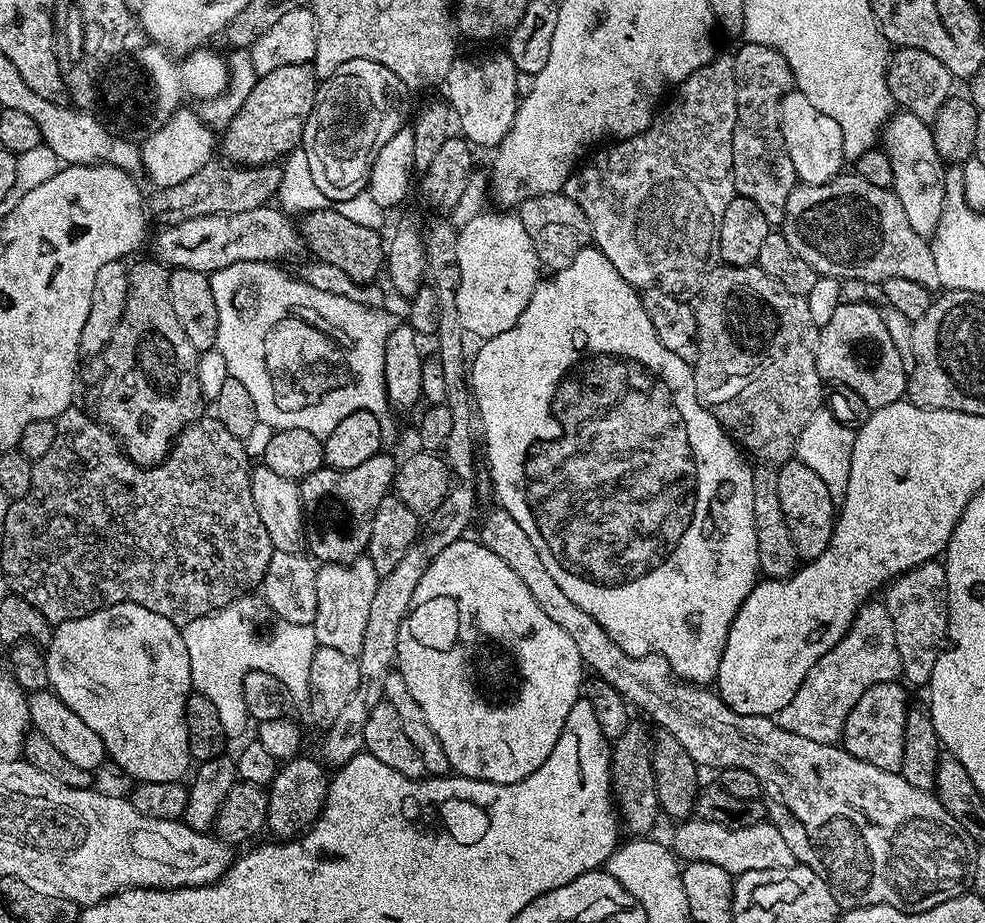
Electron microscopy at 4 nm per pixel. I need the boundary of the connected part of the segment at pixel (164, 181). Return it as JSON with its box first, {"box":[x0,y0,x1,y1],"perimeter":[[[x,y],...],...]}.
{"box":[141,106,216,188],"perimeter":[[[182,106],[176,110],[154,134],[141,145],[141,165],[148,172],[155,187],[169,188],[184,182],[186,178],[211,161],[216,148],[213,129],[207,126],[197,111]]]}

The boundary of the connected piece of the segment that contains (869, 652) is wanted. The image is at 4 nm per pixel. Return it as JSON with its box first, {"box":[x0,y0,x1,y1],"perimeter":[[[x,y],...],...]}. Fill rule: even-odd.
{"box":[774,602,900,742],"perimeter":[[[869,602],[852,619],[850,630],[846,630],[843,638],[830,651],[822,654],[822,658],[818,658],[818,662],[812,667],[810,674],[806,674],[802,686],[798,686],[798,694],[794,694],[794,698],[790,698],[790,702],[786,706],[782,706],[782,710],[776,713],[774,719],[777,724],[782,726],[782,730],[790,730],[802,738],[825,742],[839,741],[844,735],[846,718],[850,714],[850,710],[854,710],[858,698],[862,698],[862,694],[866,694],[866,690],[870,690],[870,686],[878,686],[882,682],[896,680],[900,675],[900,655],[898,654],[898,642],[894,638],[894,622],[883,602],[876,602],[876,604]]]}

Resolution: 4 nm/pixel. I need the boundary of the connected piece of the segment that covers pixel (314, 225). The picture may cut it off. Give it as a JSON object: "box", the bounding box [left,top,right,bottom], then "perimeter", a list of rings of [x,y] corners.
{"box":[298,206,384,284],"perimeter":[[[334,206],[305,212],[301,220],[304,221],[299,221],[298,224],[300,235],[304,237],[307,251],[312,251],[311,255],[315,259],[330,262],[330,266],[338,266],[338,270],[350,274],[350,278],[354,278],[354,282],[359,284],[371,284],[377,279],[375,276],[384,264],[384,240],[377,229],[362,226],[338,214]]]}

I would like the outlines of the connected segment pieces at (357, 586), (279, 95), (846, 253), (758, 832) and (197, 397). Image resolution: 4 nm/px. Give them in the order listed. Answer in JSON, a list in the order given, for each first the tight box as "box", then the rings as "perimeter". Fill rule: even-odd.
[{"box":[312,558,381,658],"perimeter":[[[353,558],[335,564],[321,563],[316,570],[318,612],[312,623],[315,643],[322,648],[338,650],[356,658],[362,650],[362,638],[369,617],[370,602],[378,589],[381,577],[374,570],[374,562],[367,558]]]},{"box":[218,64,318,168],"perimeter":[[[295,64],[281,66],[278,70],[270,70],[270,74],[259,77],[256,85],[238,109],[233,120],[222,132],[218,140],[218,148],[224,151],[225,161],[253,168],[259,164],[274,164],[283,161],[288,153],[301,147],[306,122],[310,118],[310,110],[314,110],[314,98],[318,87],[316,69],[311,64]]]},{"box":[782,174,940,290],"perimeter":[[[841,174],[821,184],[797,183],[786,200],[782,231],[794,254],[798,254],[798,258],[819,275],[835,276],[839,281],[862,278],[869,286],[879,285],[890,278],[910,278],[910,282],[918,282],[918,286],[926,286],[929,290],[940,288],[931,243],[910,226],[906,210],[902,210],[902,202],[898,202],[896,193],[891,188],[873,186],[861,176]]]},{"box":[670,818,796,877],"perimeter":[[[689,818],[675,825],[670,839],[670,847],[681,861],[714,862],[714,866],[722,866],[722,870],[738,877],[750,870],[782,870],[796,863],[786,838],[777,830],[775,824],[765,822],[754,826],[727,828],[718,826],[718,822],[706,822]]]},{"box":[94,258,204,468],"perimeter":[[[155,258],[140,260],[128,268],[128,297],[126,310],[114,338],[104,349],[104,377],[96,392],[94,415],[105,428],[109,428],[119,441],[124,455],[143,468],[161,464],[168,455],[177,436],[200,419],[204,408],[204,396],[200,393],[200,360],[196,347],[186,338],[174,305],[170,302],[170,269]]]}]

